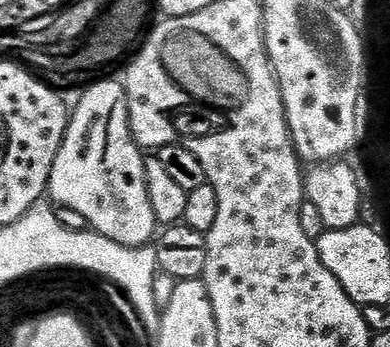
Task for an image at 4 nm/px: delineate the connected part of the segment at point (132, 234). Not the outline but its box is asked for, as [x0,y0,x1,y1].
[48,79,159,247]

